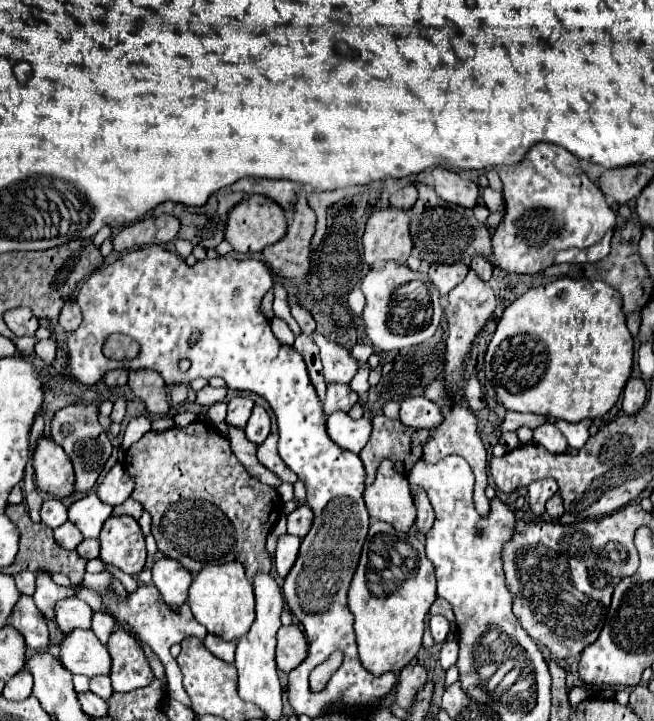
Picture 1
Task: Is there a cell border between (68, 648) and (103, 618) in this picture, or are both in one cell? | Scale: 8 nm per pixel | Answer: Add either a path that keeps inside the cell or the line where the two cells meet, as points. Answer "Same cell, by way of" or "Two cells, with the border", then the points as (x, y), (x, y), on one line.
Two cells, with the border (91, 628), (93, 630), (93, 633), (95, 633), (95, 635), (99, 638), (99, 641), (101, 641), (101, 643), (106, 644)

